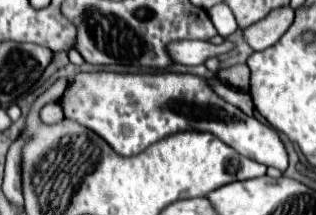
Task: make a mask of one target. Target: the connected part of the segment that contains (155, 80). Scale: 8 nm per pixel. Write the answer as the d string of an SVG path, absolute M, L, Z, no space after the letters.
M84 73L78 83L74 87L70 85L64 93L60 105L66 117L92 129L122 157L138 155L174 133L210 131L248 159L272 165L280 171L286 171L288 167L288 155L278 133L256 121L256 117L248 117L238 107L226 103L196 75Z

